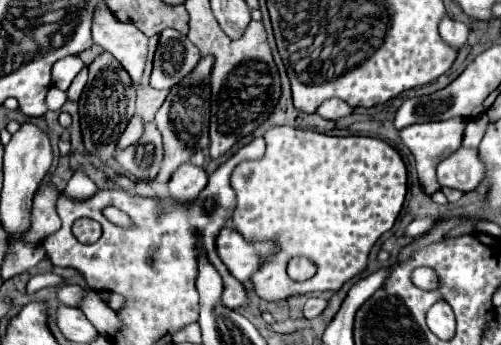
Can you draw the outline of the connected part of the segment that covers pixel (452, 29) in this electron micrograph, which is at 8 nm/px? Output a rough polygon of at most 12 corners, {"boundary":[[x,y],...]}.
{"boundary":[[451,18],[441,20],[441,38],[455,50],[467,42],[469,28]]}

